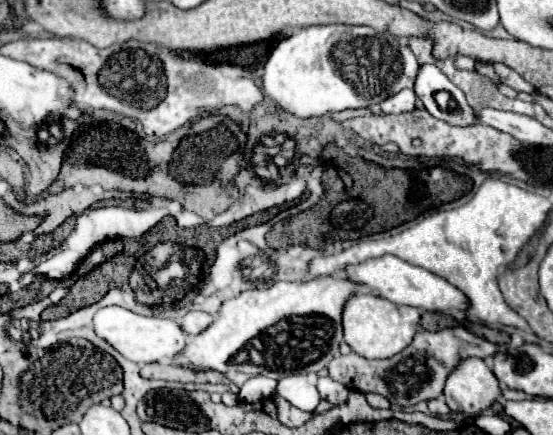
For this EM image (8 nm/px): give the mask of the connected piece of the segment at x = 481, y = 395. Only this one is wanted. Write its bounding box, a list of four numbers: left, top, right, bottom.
[444,358,502,416]

